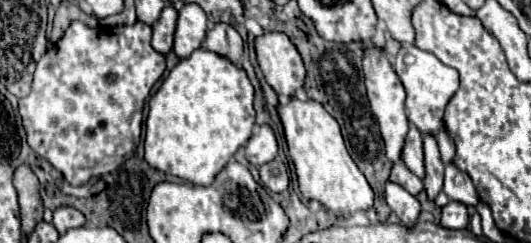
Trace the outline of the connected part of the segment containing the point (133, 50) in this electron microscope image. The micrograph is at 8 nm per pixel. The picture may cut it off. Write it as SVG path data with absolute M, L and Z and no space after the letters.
M72 21L64 37L38 61L32 91L28 97L18 101L18 109L28 133L28 145L48 159L68 183L84 183L86 179L82 179L80 171L92 169L108 157L128 157L140 143L144 101L166 69L164 55L156 53L150 45L150 35L152 29L140 21L124 27L96 29L90 29L80 21Z

